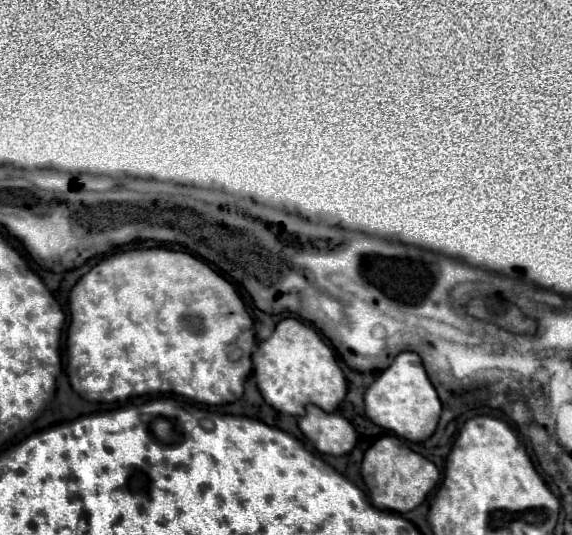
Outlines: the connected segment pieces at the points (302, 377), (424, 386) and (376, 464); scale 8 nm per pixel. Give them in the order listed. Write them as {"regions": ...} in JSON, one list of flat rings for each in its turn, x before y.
{"regions":[[[282,319,272,337,262,341,252,355,254,375,264,401,280,413,294,417,304,415,308,403,320,407,322,411,334,411,346,395,346,379,338,367,332,349,322,341,322,337,306,323,298,319]],[[404,351,400,353,388,369,380,373,380,377,366,389,366,415,380,427,394,431,398,437,408,441,426,441,440,419,442,403,432,387,426,369,420,361,418,353]],[[394,435,380,437,366,453,362,461,362,479,370,491,370,499,374,507,384,509,384,511,396,511,396,513,408,513,414,507,418,507,424,497,434,489,438,483,440,471,432,461,426,457,414,453,408,449,402,439]]]}

